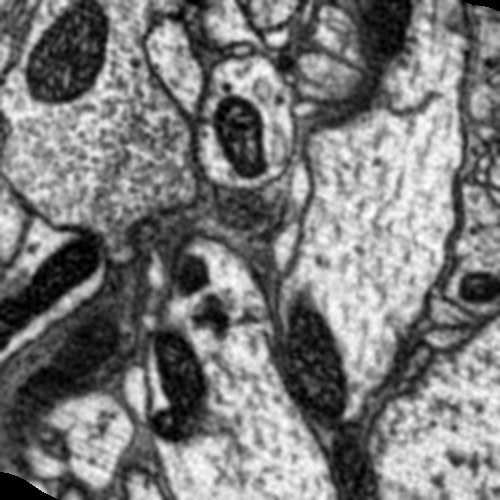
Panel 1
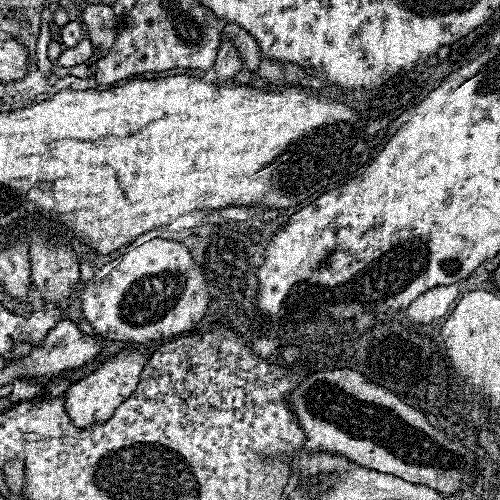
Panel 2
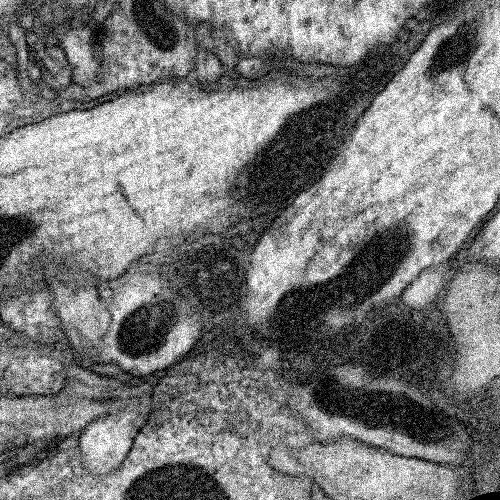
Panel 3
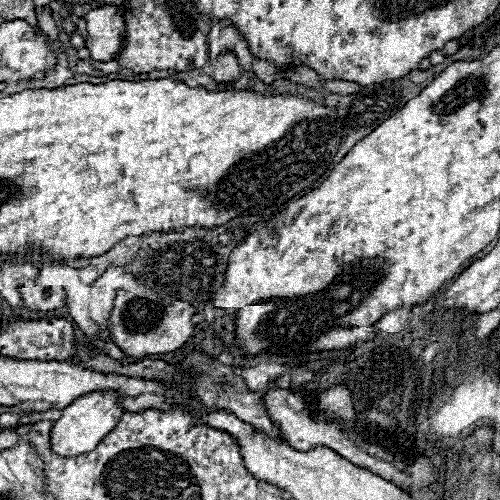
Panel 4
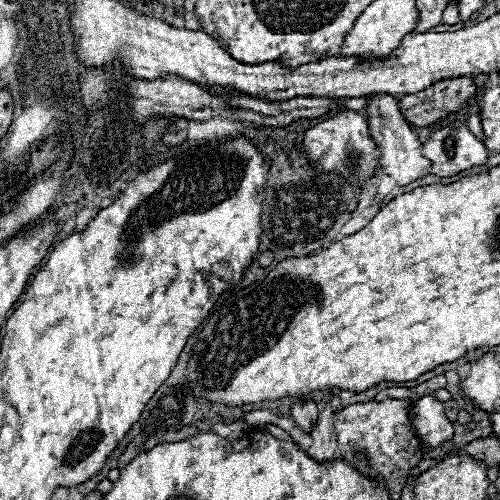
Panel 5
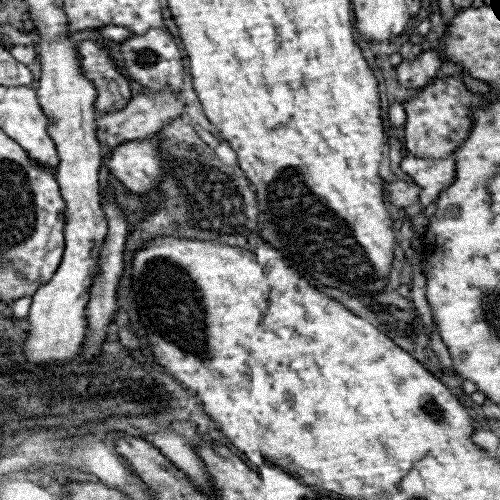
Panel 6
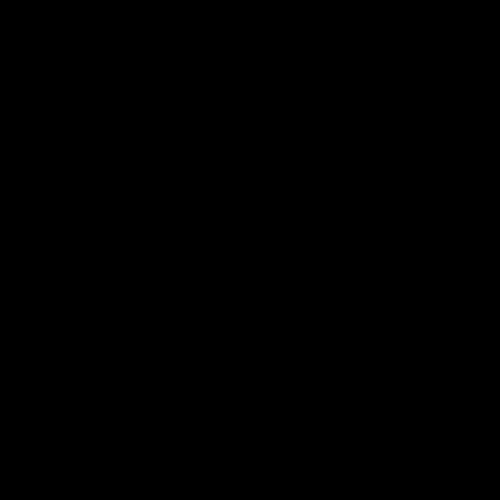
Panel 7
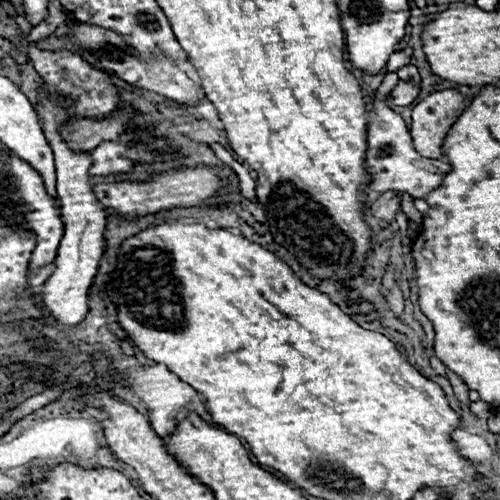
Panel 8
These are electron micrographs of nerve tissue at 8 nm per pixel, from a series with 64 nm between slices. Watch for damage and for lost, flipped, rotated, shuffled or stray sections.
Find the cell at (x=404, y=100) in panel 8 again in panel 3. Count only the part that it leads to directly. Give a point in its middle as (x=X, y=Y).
(x=80, y=44)

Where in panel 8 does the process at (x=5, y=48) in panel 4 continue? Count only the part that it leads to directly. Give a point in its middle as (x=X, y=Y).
(x=373, y=12)

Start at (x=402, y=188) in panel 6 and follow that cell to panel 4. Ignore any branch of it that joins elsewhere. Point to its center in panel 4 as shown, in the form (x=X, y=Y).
(x=226, y=71)

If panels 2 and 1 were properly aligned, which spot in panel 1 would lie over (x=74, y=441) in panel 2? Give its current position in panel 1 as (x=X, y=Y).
(x=129, y=4)

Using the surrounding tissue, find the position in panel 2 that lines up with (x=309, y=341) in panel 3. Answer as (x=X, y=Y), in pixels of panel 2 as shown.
(x=306, y=342)

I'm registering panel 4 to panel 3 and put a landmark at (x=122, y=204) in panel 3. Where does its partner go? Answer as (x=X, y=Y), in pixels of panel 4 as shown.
(x=118, y=182)

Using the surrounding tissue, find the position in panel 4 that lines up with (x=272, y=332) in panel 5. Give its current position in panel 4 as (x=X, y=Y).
(x=236, y=164)

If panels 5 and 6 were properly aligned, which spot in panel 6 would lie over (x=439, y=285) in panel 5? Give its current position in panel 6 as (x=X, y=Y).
(x=289, y=52)

